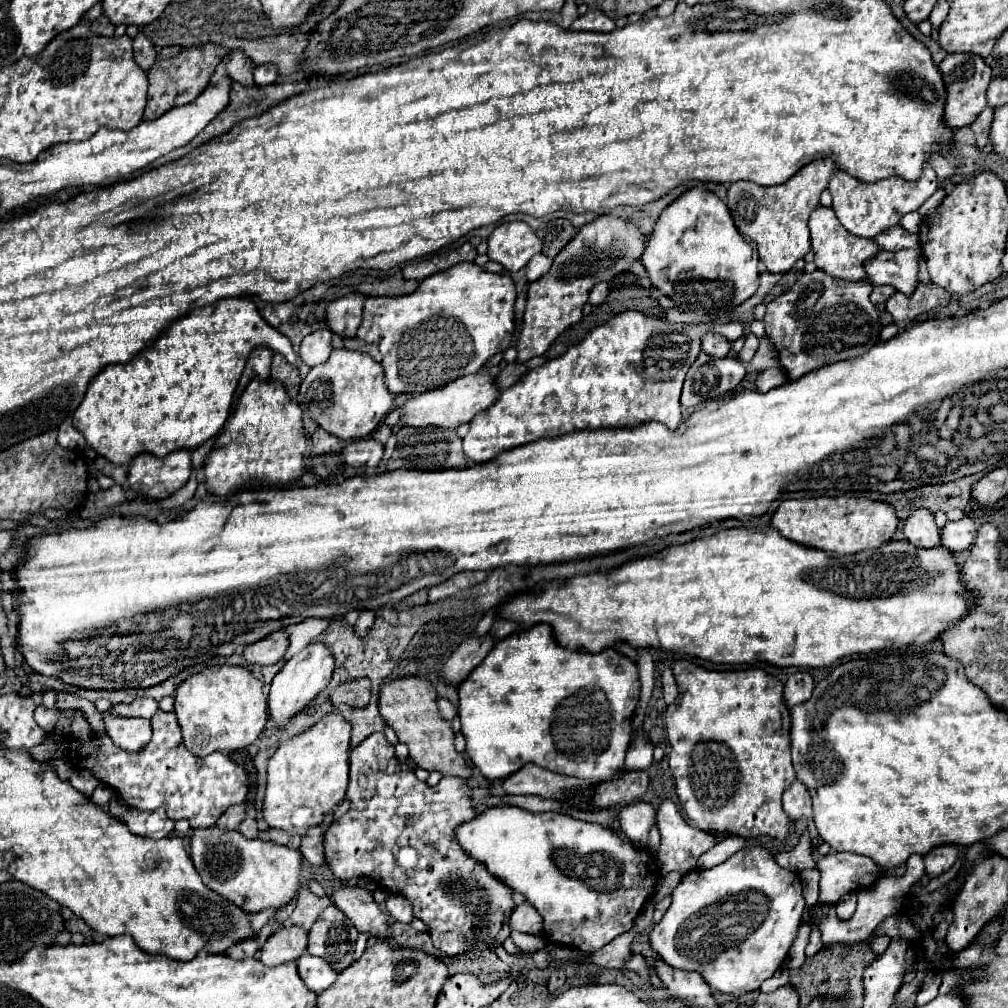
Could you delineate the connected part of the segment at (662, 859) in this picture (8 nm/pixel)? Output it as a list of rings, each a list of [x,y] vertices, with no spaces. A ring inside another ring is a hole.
[[[664,800],[662,806],[658,808],[658,830],[660,830],[660,836],[662,836],[662,846],[660,846],[658,854],[656,854],[656,864],[658,864],[662,874],[668,874],[672,870],[676,870],[680,874],[696,870],[698,858],[706,850],[716,846],[716,838],[712,834],[702,832],[698,828],[692,828],[690,824],[684,822],[684,818],[680,816],[680,812],[678,812],[678,808],[676,808],[676,804],[672,800]]]

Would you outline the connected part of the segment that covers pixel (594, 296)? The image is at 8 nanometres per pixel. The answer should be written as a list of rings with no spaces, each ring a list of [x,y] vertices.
[[[600,282],[600,284],[596,284],[594,288],[592,288],[592,292],[590,292],[590,304],[602,304],[604,300],[606,300],[606,294],[608,294],[608,282]]]

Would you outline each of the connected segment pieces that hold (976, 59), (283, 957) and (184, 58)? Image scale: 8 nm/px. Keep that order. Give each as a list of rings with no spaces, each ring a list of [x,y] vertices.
[[[946,54],[946,58],[940,62],[940,72],[946,82],[948,100],[944,118],[950,128],[962,128],[970,126],[976,116],[986,108],[986,88],[992,80],[992,68],[984,62],[982,56],[976,54]]]
[[[300,926],[278,928],[264,944],[260,960],[266,966],[296,962],[308,950],[308,932]]]
[[[204,44],[204,46],[194,46],[190,50],[182,50],[174,58],[166,58],[166,60],[158,58],[148,72],[150,88],[148,88],[148,104],[144,110],[144,120],[156,120],[170,108],[196,100],[198,94],[208,86],[210,76],[224,54],[226,54],[226,48],[218,44]]]

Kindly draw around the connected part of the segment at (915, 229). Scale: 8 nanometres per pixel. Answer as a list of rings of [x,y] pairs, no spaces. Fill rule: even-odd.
[[[911,212],[904,215],[900,220],[900,226],[902,226],[905,230],[913,234],[918,234],[920,230],[920,226],[922,223],[922,219],[919,213]]]

